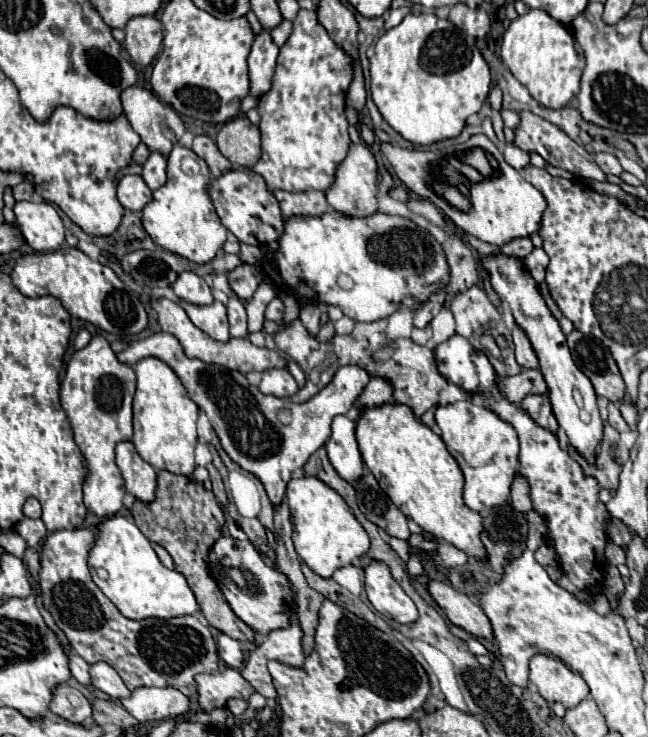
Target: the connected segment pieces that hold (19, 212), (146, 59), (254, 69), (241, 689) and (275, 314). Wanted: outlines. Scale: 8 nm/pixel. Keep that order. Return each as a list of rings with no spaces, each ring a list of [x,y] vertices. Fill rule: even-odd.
[[[39,200],[17,202],[15,218],[23,230],[25,242],[35,252],[55,252],[65,244],[65,228],[57,210]]]
[[[137,16],[129,20],[125,34],[125,50],[129,52],[131,60],[139,66],[151,64],[163,42],[161,22],[155,16]]]
[[[261,30],[261,34],[255,36],[249,54],[249,94],[253,98],[261,98],[265,92],[269,92],[273,84],[277,54],[279,48],[273,44],[271,34],[267,30]]]
[[[225,668],[223,672],[213,674],[197,674],[197,692],[203,710],[211,710],[217,706],[225,706],[227,698],[249,698],[253,688],[249,682],[233,668]]]
[[[279,298],[271,300],[269,306],[267,306],[267,312],[265,312],[265,318],[267,320],[279,320],[281,314],[283,314],[283,302]]]

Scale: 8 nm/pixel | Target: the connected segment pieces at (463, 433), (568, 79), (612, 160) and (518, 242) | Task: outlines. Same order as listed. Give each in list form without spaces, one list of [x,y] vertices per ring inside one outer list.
[[[471,400],[453,402],[439,406],[435,412],[437,426],[441,428],[441,440],[445,442],[451,456],[457,460],[465,476],[465,504],[483,512],[485,508],[503,506],[509,498],[511,484],[519,464],[519,440],[509,424],[499,420],[485,406]]]
[[[529,10],[515,18],[501,42],[501,60],[511,74],[529,90],[529,94],[545,108],[561,110],[579,92],[585,58],[573,34],[565,24],[551,18],[545,10]]]
[[[599,152],[599,154],[595,154],[595,162],[599,164],[599,168],[601,168],[605,174],[615,174],[615,176],[619,176],[619,174],[623,172],[619,160],[617,160],[613,154],[609,154],[609,152]]]
[[[515,238],[511,242],[507,242],[503,248],[501,248],[505,254],[509,256],[517,256],[517,258],[525,258],[531,250],[533,250],[533,244],[529,238]]]

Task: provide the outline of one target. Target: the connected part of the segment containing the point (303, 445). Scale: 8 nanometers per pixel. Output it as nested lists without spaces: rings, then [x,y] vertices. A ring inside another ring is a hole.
[[[165,332],[137,340],[127,350],[117,354],[121,362],[131,366],[145,356],[157,356],[177,372],[189,392],[189,398],[209,416],[225,452],[233,462],[237,462],[247,472],[253,472],[263,482],[271,504],[279,504],[283,500],[285,486],[291,480],[293,472],[297,468],[303,468],[307,458],[331,436],[333,416],[349,414],[369,382],[369,372],[365,368],[355,364],[341,366],[335,372],[333,380],[321,392],[317,392],[317,396],[303,404],[295,404],[289,398],[263,394],[257,386],[251,386],[247,378],[237,370],[205,364],[197,358],[187,358],[179,342]]]

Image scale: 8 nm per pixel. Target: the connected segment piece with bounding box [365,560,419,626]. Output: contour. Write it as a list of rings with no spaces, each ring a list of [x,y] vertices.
[[[371,560],[365,566],[365,592],[373,608],[397,624],[415,624],[419,614],[413,600],[397,584],[391,568],[381,560]]]

